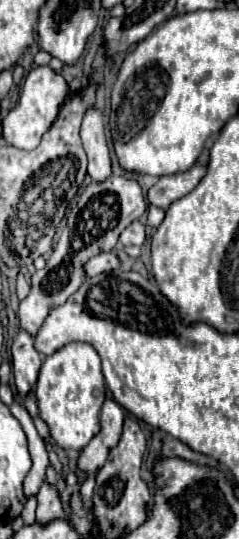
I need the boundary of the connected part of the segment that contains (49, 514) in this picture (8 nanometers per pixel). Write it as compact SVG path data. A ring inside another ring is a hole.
M43 481L43 487L37 493L37 519L39 523L49 523L59 517L67 517L67 513L61 507L59 493L53 485Z

